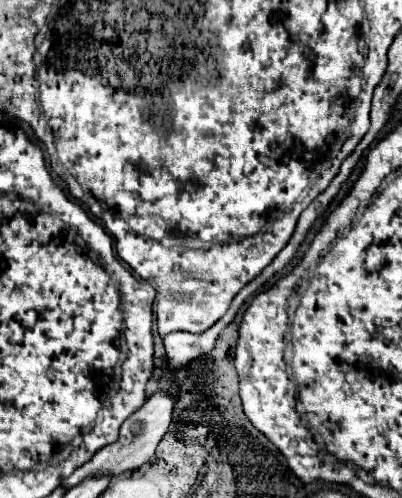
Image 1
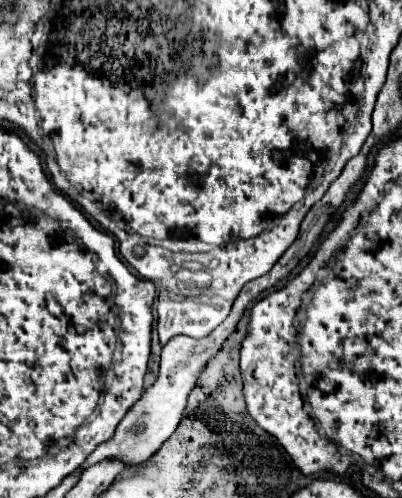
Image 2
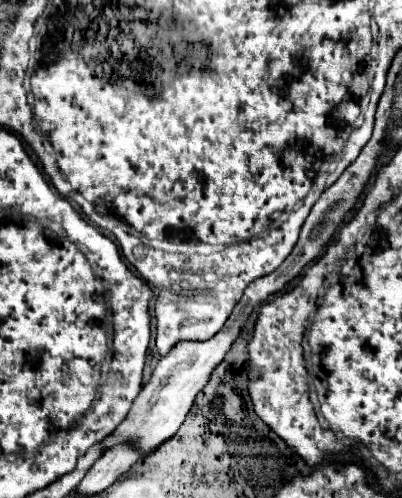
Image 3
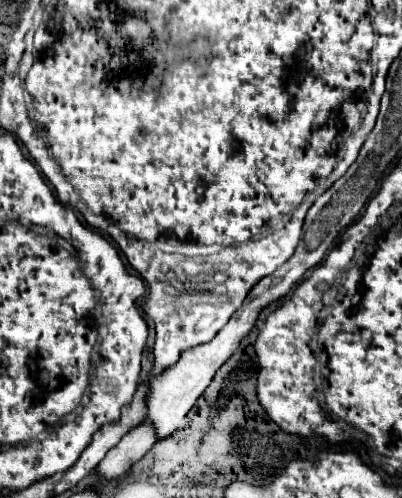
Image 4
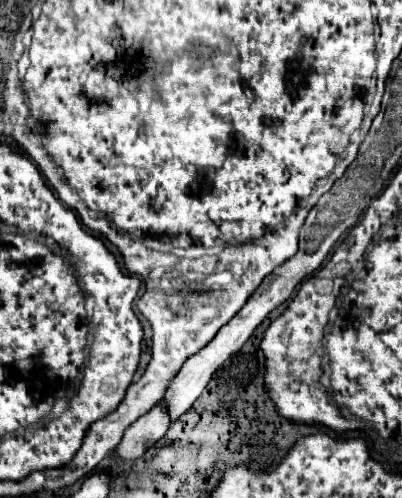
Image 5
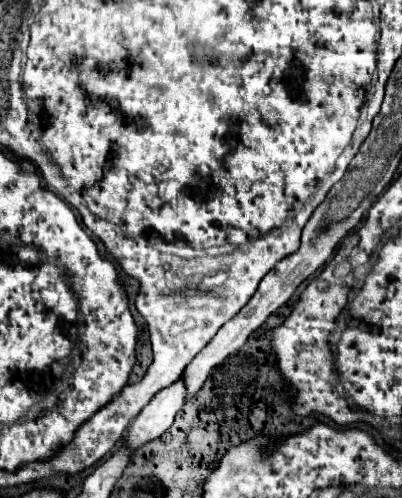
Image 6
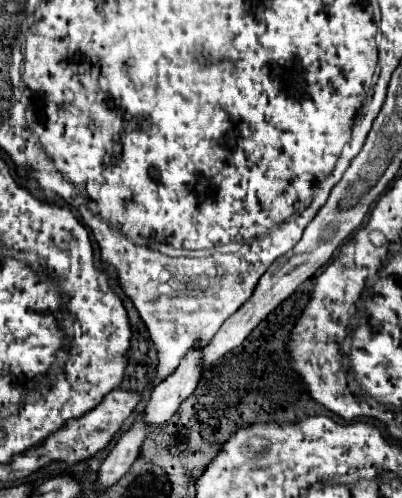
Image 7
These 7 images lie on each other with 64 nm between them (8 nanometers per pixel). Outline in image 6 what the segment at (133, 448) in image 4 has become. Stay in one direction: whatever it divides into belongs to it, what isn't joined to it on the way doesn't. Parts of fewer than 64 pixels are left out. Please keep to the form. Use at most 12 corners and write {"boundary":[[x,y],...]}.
{"boundary":[[180,380],[160,390],[130,424],[124,446],[158,440],[182,410]]}

